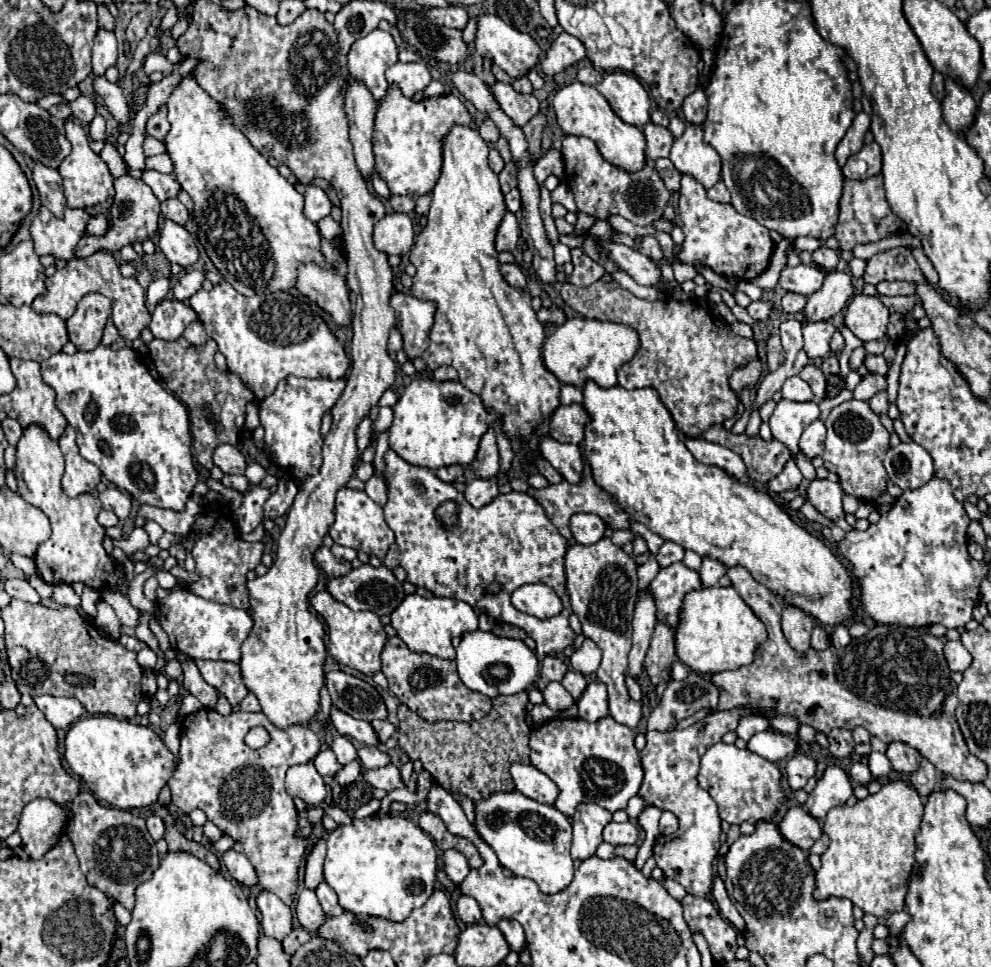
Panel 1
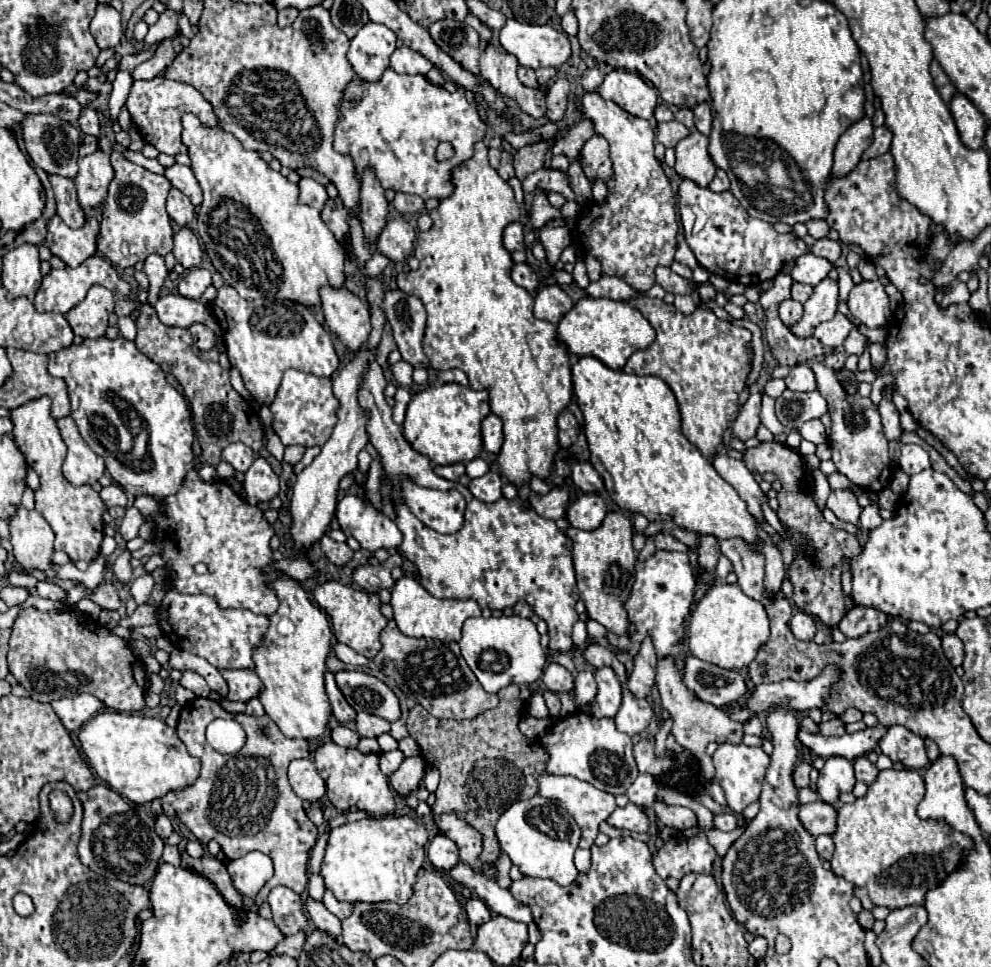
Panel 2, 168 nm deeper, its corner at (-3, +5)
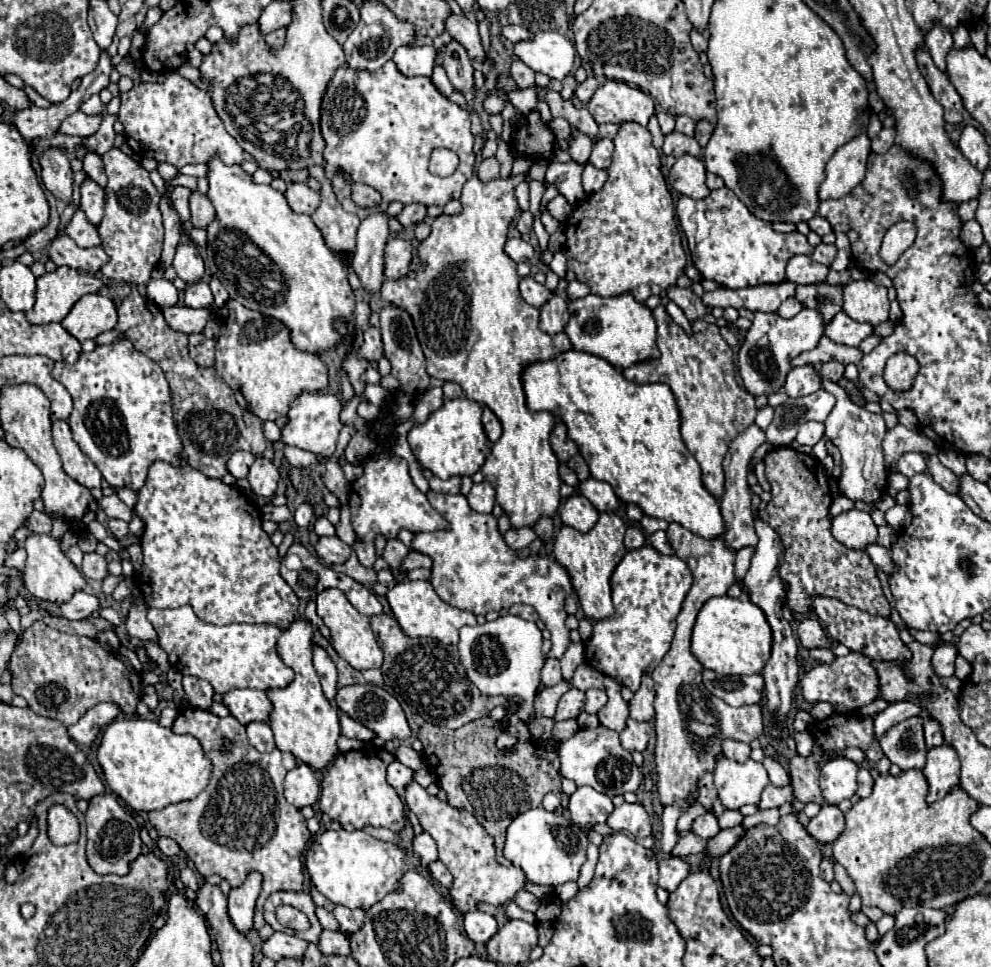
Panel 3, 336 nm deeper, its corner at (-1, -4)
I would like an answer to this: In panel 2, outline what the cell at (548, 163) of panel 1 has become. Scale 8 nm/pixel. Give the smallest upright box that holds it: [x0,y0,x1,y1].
[551,120,595,162]

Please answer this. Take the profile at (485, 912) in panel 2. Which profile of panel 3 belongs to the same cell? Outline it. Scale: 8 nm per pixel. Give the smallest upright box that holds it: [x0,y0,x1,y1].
[465,911,499,945]

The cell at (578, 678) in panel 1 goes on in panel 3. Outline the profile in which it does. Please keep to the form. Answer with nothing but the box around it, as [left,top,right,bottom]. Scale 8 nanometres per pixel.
[585,689,607,713]

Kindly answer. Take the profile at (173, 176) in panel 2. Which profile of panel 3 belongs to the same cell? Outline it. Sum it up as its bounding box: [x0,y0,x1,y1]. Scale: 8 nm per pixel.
[189,191,215,229]

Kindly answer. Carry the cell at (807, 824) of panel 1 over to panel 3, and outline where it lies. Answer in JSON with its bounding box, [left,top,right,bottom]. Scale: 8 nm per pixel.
[805,803,845,843]

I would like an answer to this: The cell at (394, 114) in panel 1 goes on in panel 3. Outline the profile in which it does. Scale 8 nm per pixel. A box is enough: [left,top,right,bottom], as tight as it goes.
[321,61,475,219]

